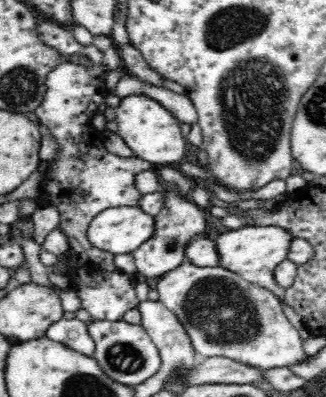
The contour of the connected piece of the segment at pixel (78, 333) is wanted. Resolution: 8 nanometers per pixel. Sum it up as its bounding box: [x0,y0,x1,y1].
[46,318,95,356]

